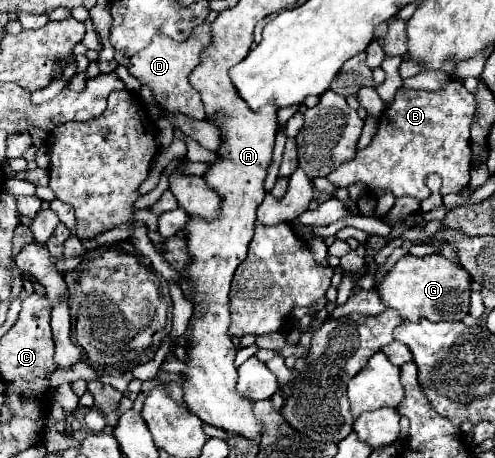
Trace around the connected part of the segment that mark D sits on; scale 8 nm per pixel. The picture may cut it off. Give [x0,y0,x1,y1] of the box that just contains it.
[127,24,211,120]

